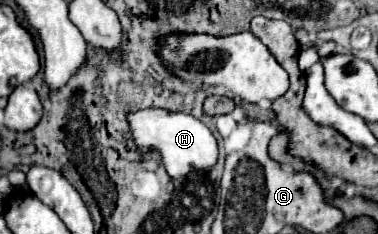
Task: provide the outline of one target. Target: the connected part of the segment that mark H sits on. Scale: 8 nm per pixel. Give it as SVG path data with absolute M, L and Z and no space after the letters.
M144 108L126 114L128 134L140 152L156 150L170 178L188 178L192 172L210 172L218 162L218 142L214 134L194 116L162 108Z

